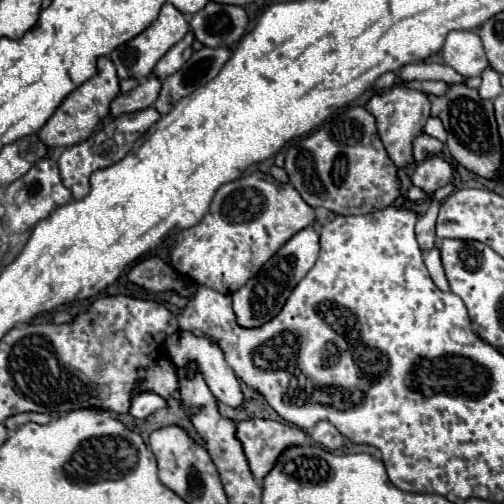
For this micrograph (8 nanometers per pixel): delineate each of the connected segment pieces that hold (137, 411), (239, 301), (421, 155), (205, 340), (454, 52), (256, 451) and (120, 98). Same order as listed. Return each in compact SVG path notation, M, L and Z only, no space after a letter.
M137 393L131 399L131 415L135 419L145 419L159 409L165 409L167 401L155 393Z
M307 227L299 233L295 233L295 237L291 237L263 265L263 269L251 281L247 281L239 291L235 291L231 295L233 297L233 311L237 315L237 325L245 327L245 329L255 329L255 327L269 323L273 317L277 317L279 311L283 309L285 301L289 299L291 291L305 277L305 273L315 265L317 257L319 257L319 235L315 233L315 229Z
M421 133L419 137L415 137L413 141L413 155L415 155L415 161L425 161L427 157L433 157L433 155L439 155L443 153L443 143Z
M177 331L175 337L169 337L165 341L167 345L167 355L171 357L171 361L181 369L187 365L187 361L195 361L199 365L199 371L207 383L207 387L211 389L211 393L225 405L229 407L241 407L243 405L243 395L241 395L241 387L239 381L233 373L233 369L227 365L221 347L211 339L211 337L197 337L191 331Z
M451 31L443 45L443 59L463 77L481 75L489 67L483 43L475 31Z
M267 419L239 421L235 437L241 441L245 457L249 461L249 469L251 469L251 473L253 473L253 477L257 481L263 481L271 473L271 469L277 465L277 461L279 461L283 451L287 451L291 447L299 447L299 445L303 445L309 439L307 433L297 429L297 427L291 427L291 425L285 425L285 423L277 423L277 421L267 421Z
M149 75L147 81L141 81L133 91L121 93L111 101L109 115L119 117L125 113L137 113L147 107L153 107L157 95L159 95L159 85L161 81L155 75Z

